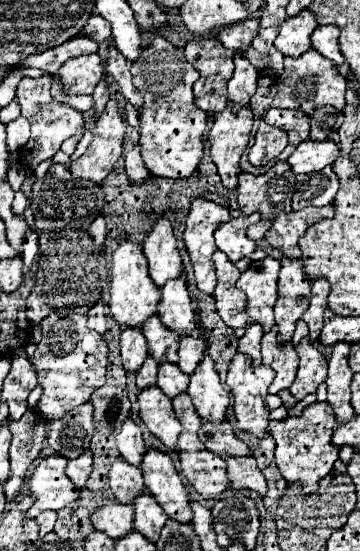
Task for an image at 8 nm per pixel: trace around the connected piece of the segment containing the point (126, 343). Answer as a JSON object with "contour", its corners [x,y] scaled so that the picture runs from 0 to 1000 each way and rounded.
{"contour":[[[344,595],[333,606],[333,642],[344,672],[361,679],[383,679],[400,653],[411,650],[400,606],[372,603],[372,595]]]}

